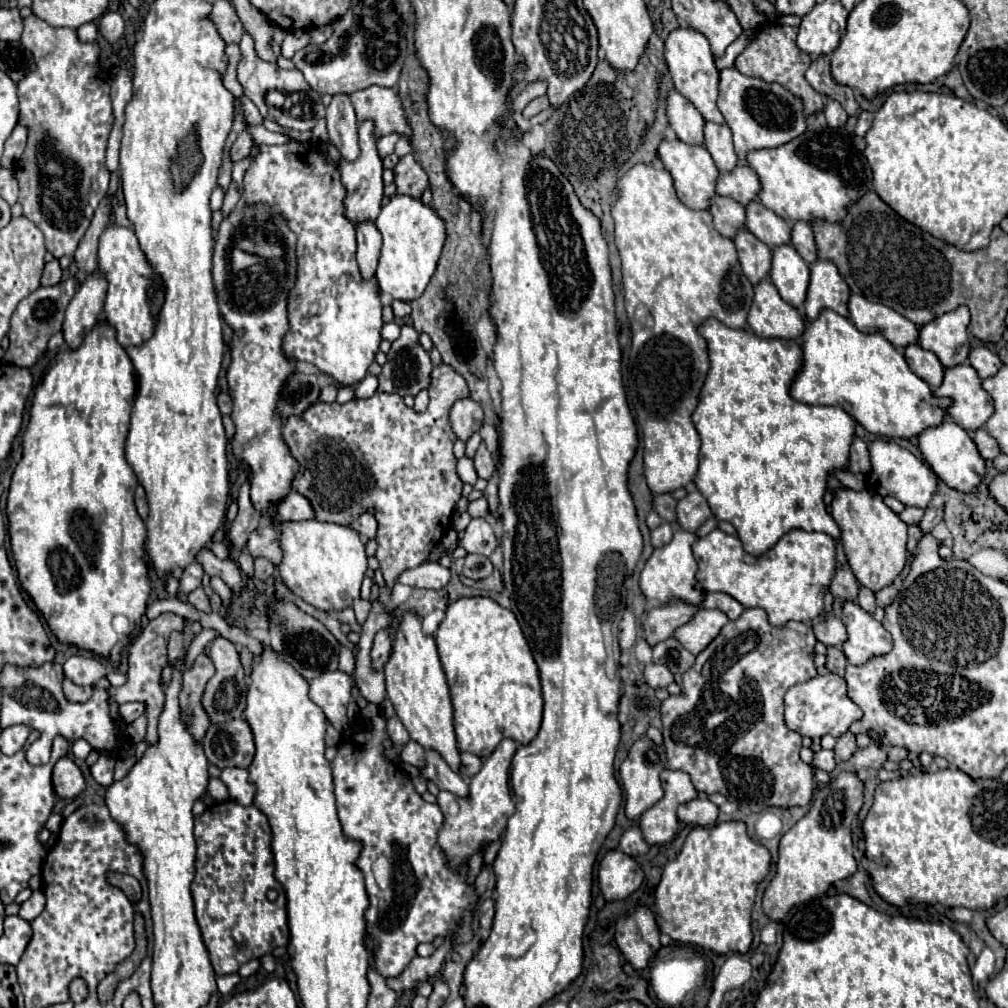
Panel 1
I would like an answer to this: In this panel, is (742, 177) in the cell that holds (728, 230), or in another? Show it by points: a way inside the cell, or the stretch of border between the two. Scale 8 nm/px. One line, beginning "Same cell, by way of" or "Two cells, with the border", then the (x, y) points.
Two cells, with the border (717, 195), (730, 197), (732, 200), (735, 200), (736, 202), (742, 204), (742, 206), (746, 207)

